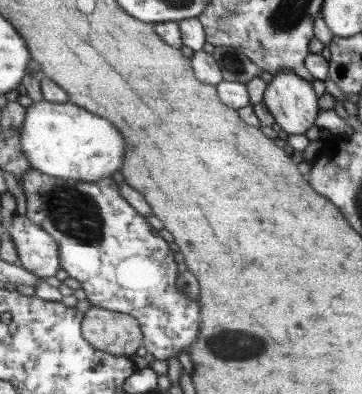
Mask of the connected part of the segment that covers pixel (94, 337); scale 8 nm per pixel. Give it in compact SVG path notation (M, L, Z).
M97 307L86 313L84 335L95 348L117 356L135 354L144 340L134 316Z

